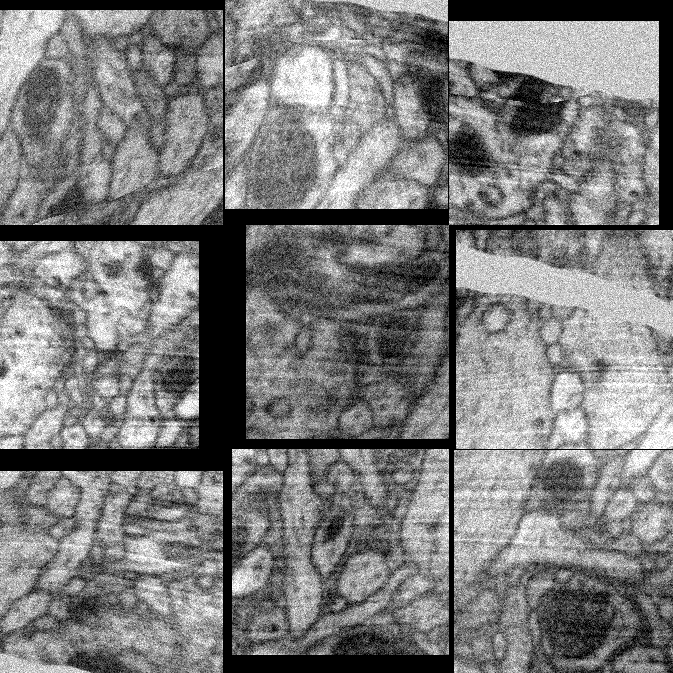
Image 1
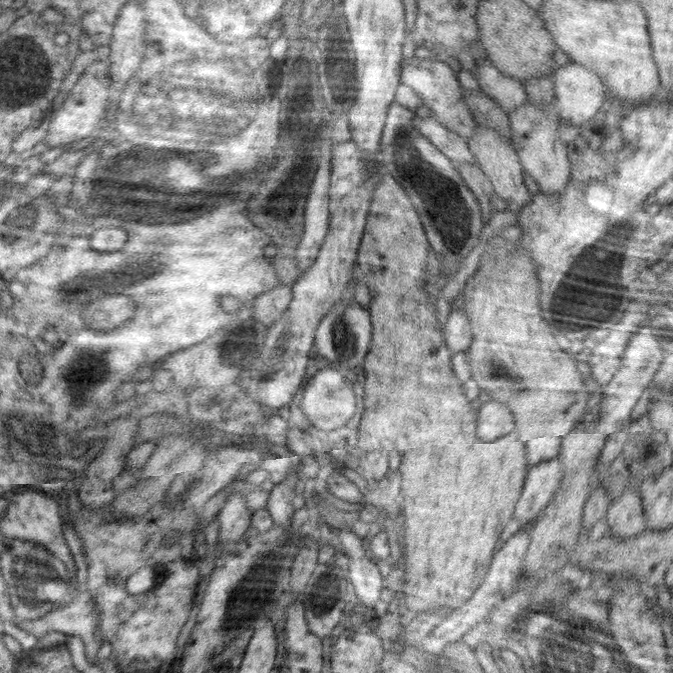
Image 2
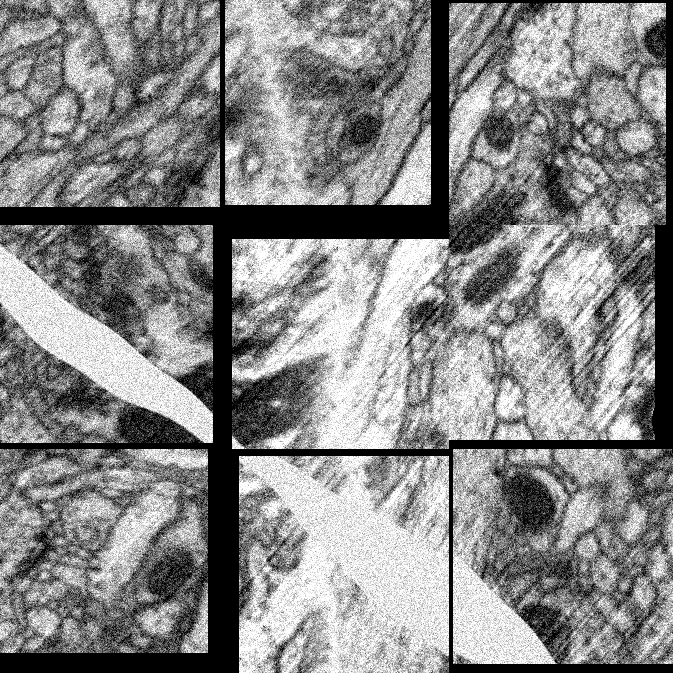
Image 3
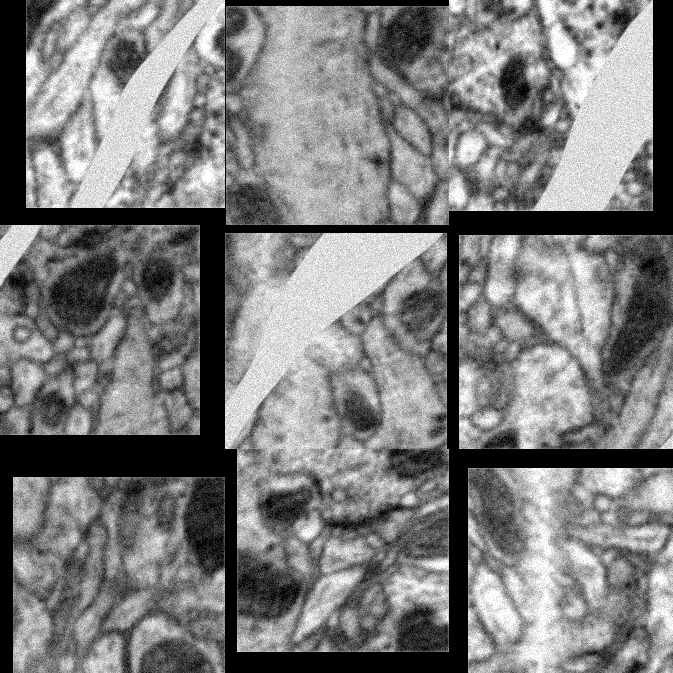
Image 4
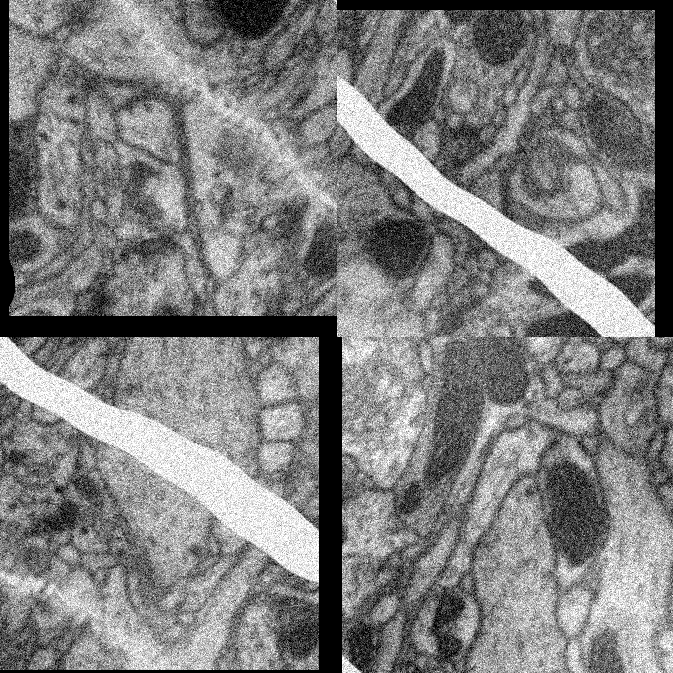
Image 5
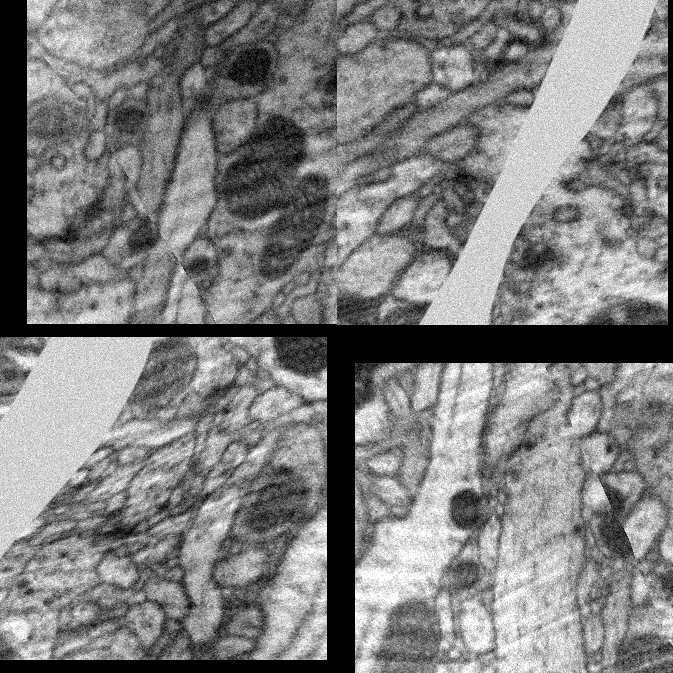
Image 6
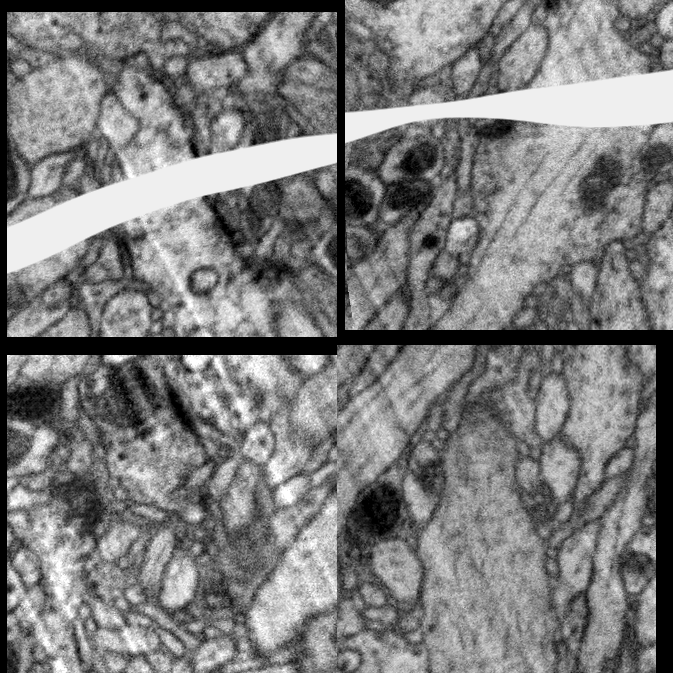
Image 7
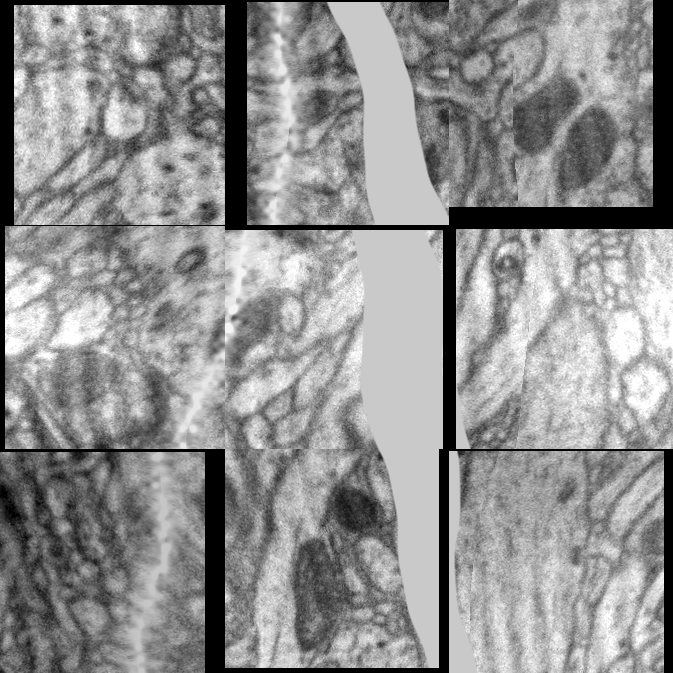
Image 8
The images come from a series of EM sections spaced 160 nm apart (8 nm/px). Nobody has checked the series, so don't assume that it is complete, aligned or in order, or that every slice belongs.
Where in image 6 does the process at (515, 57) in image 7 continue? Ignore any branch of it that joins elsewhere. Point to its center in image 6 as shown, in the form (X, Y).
(231, 125)

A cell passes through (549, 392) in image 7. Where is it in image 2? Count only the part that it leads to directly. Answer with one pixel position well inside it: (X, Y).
(494, 422)

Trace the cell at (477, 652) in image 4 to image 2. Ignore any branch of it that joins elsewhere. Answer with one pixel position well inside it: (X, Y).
(357, 656)

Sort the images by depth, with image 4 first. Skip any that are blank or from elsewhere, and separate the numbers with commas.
4, 5, 2, 1, 3, 6, 8, 7

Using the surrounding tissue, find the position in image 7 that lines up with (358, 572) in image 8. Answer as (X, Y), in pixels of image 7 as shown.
(371, 579)

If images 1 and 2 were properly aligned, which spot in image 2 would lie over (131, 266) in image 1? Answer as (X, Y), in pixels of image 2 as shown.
(171, 565)

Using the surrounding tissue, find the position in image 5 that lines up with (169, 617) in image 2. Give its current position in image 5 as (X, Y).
(264, 250)

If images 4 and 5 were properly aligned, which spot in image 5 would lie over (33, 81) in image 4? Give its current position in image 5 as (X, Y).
(286, 51)

